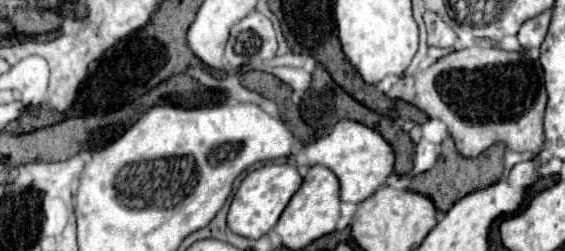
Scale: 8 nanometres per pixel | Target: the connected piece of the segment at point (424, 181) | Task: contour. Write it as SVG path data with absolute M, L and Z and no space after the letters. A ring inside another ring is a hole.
M447 137L441 143L441 155L439 155L435 167L425 171L425 173L415 175L411 179L409 189L417 191L417 193L425 193L427 197L431 197L435 201L437 209L441 213L445 213L445 211L449 211L453 207L455 201L465 197L467 193L471 193L475 189L481 189L481 187L487 187L487 185L493 185L493 183L497 183L503 177L503 171L505 171L505 167L503 167L503 163L505 163L505 149L507 147L503 143L495 143L485 153L481 153L479 157L463 157L463 155L457 153L453 139Z

